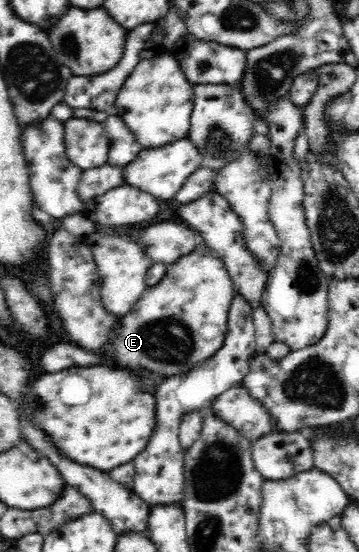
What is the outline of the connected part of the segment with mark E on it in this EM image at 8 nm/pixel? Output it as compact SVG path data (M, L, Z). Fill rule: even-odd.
M204 242L200 243L188 255L182 255L178 261L167 264L164 277L156 285L148 286L132 310L119 318L116 327L108 335L108 343L100 351L91 353L69 340L64 340L46 346L46 351L42 353L38 363L40 371L46 371L49 374L74 366L106 366L118 362L116 367L148 370L162 378L186 373L198 363L208 360L222 347L234 291L235 287L225 263Z

